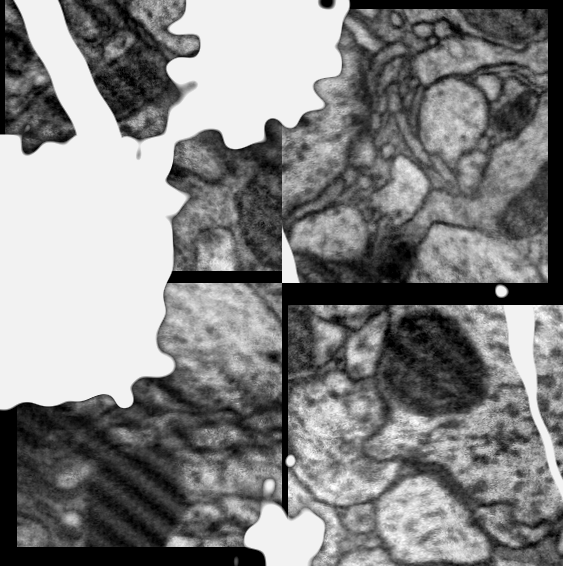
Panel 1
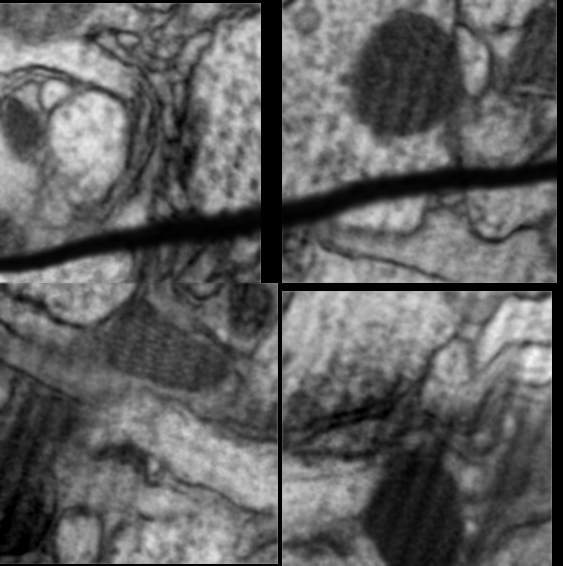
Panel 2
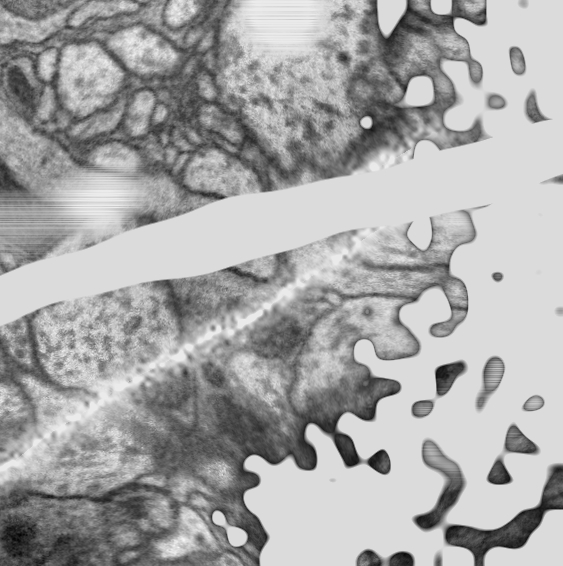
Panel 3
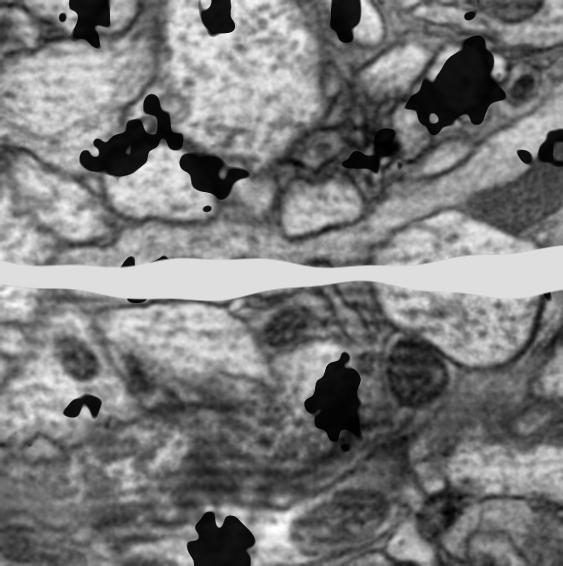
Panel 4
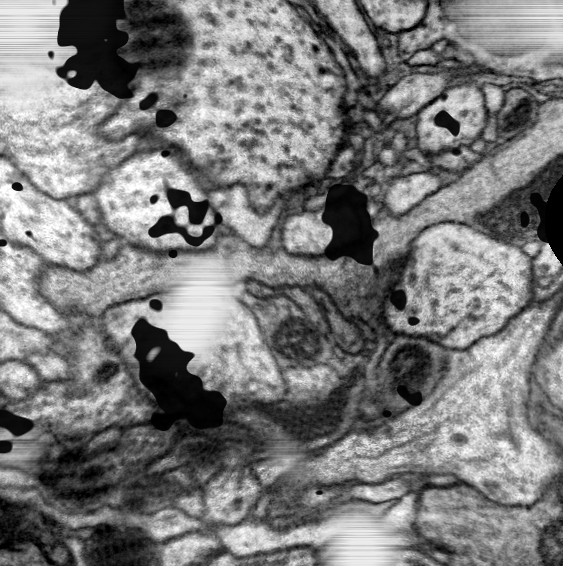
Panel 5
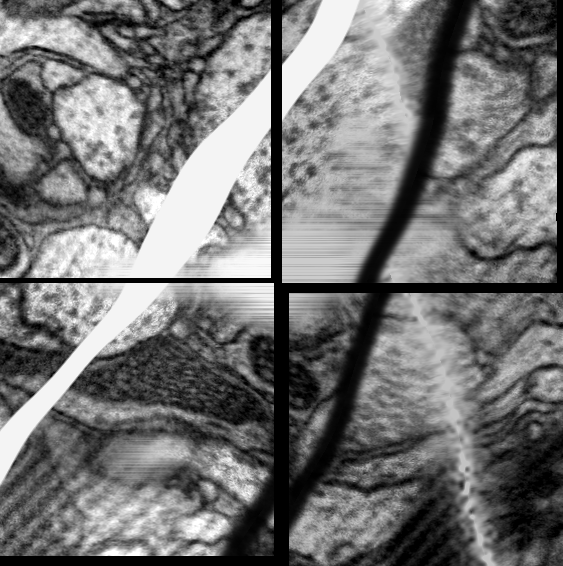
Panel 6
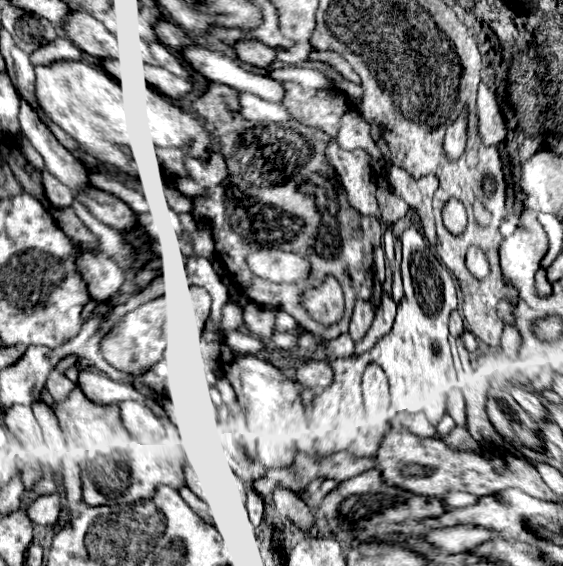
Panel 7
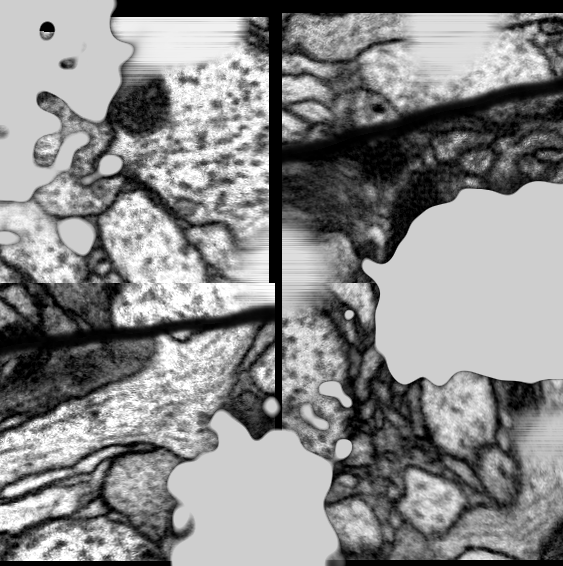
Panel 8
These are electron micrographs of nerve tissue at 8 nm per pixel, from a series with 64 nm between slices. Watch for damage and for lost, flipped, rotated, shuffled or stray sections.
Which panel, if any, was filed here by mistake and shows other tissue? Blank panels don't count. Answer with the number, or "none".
7

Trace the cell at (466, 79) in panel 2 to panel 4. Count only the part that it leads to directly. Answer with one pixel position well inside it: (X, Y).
(124, 5)

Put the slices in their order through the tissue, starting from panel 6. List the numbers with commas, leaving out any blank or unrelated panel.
6, 2, 1, 8, 5, 3, 4

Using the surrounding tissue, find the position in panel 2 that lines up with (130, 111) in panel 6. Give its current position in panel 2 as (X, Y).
(121, 128)

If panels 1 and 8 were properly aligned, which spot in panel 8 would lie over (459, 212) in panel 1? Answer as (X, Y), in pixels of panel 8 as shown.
(503, 541)

